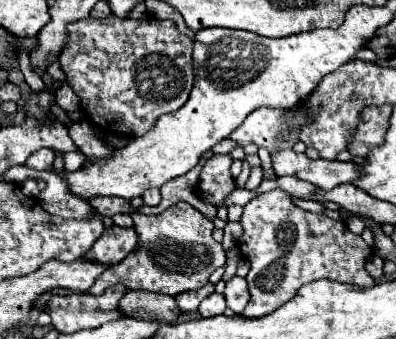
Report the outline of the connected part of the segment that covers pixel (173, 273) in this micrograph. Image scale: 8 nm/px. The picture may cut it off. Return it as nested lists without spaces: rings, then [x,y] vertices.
[[[101,196],[99,200],[91,200],[91,206],[105,216],[129,214],[133,218],[133,230],[139,236],[137,248],[119,264],[109,266],[89,288],[91,294],[103,294],[105,288],[121,282],[127,284],[129,290],[149,290],[177,296],[205,286],[215,268],[223,266],[227,260],[223,246],[211,238],[213,222],[187,202],[177,202],[157,216],[145,216],[137,212],[137,208],[133,208],[127,200],[119,200],[115,196]]]

